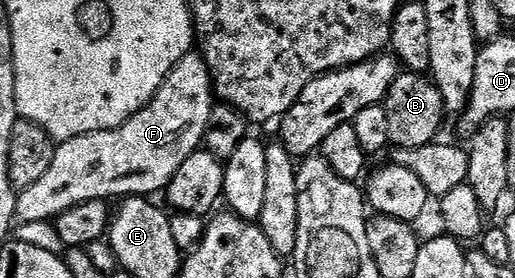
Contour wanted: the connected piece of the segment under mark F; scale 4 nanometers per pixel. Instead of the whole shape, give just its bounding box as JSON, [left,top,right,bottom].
[16,51,214,224]

